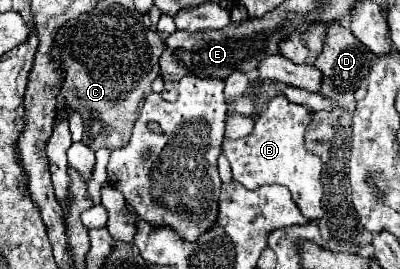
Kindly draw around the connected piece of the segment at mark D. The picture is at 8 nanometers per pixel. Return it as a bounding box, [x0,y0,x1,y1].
[313,22,375,100]

